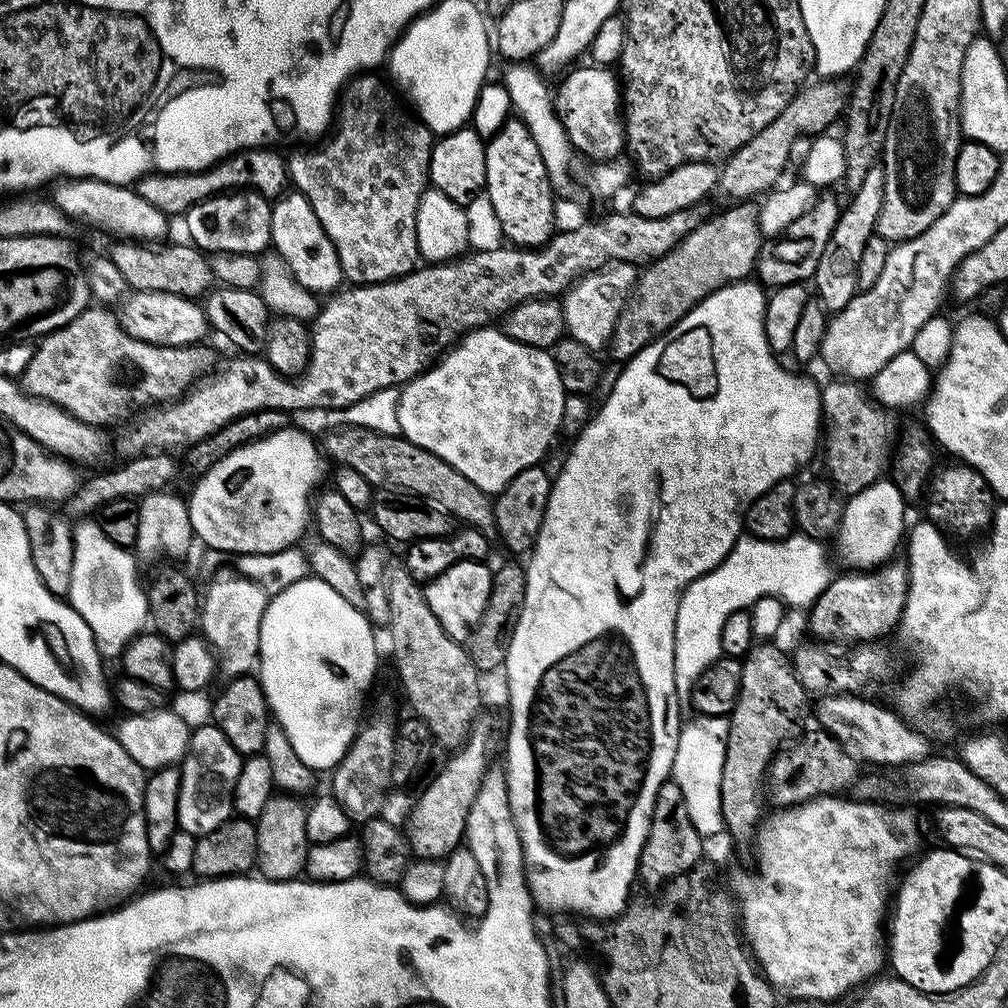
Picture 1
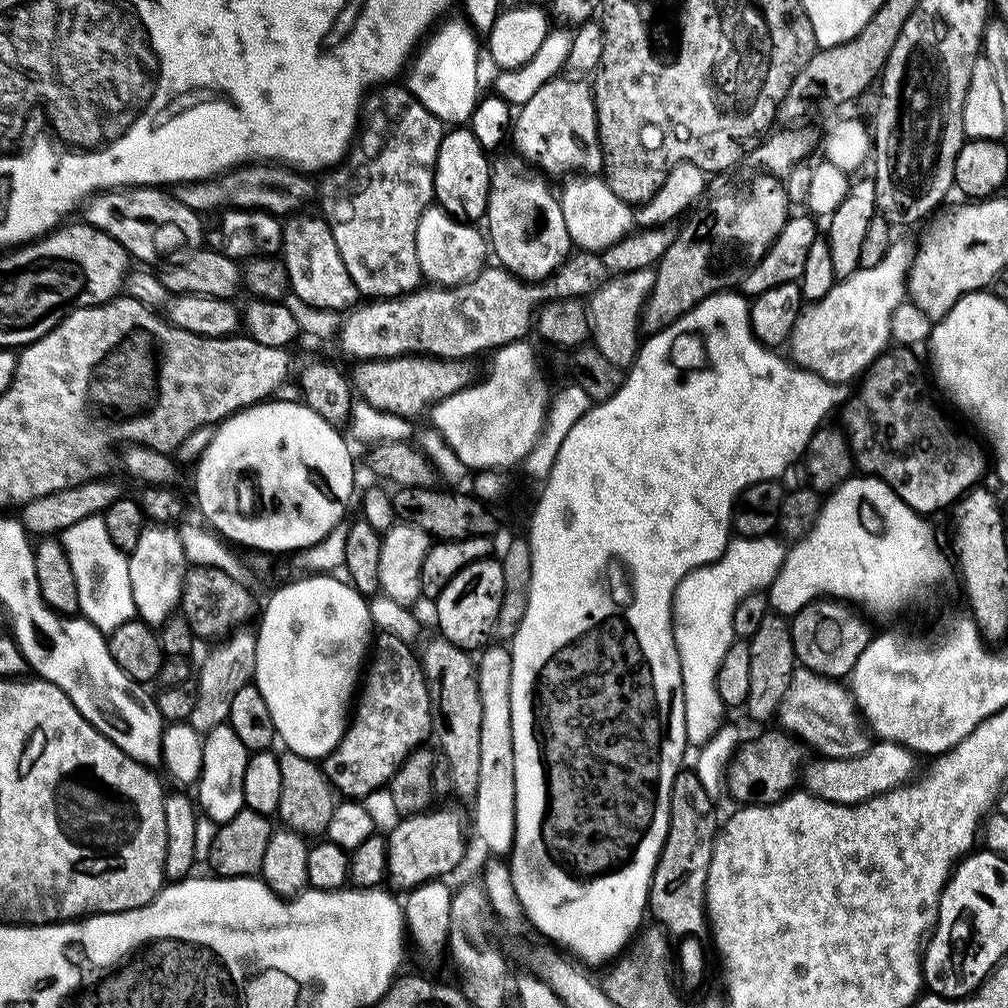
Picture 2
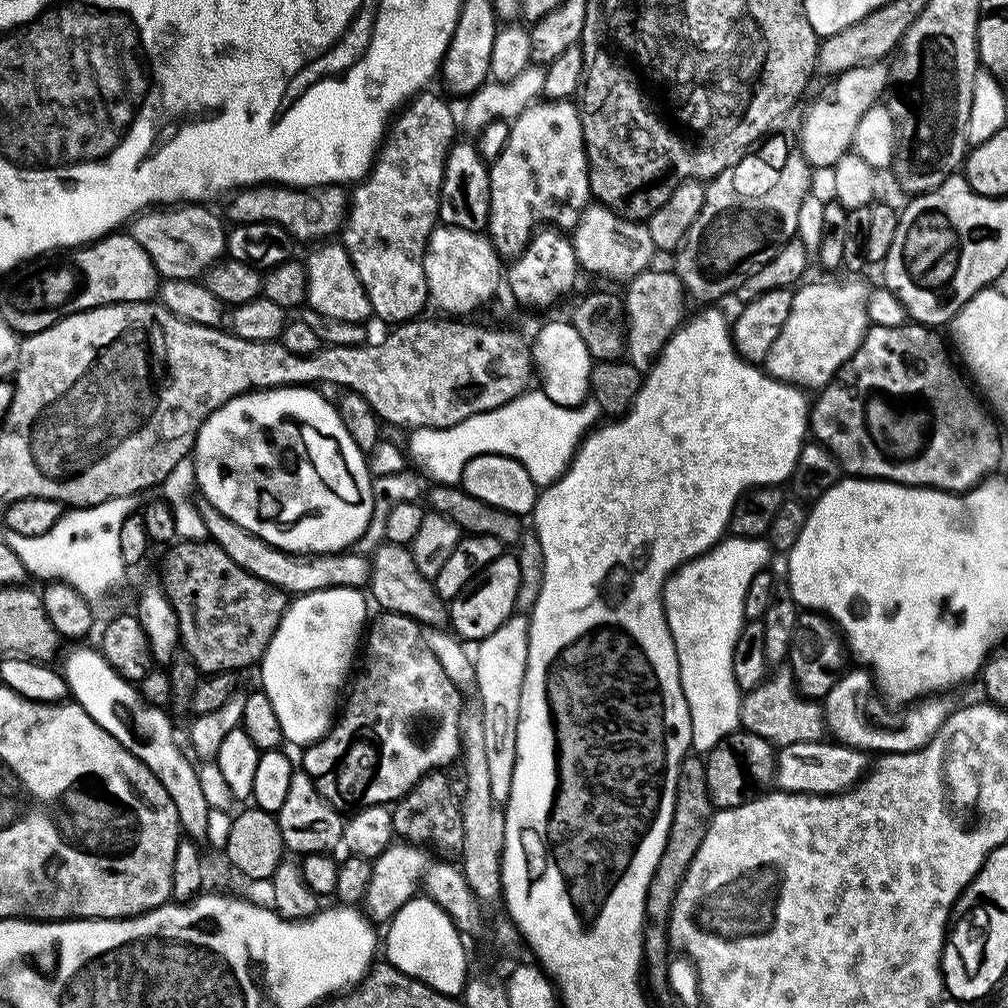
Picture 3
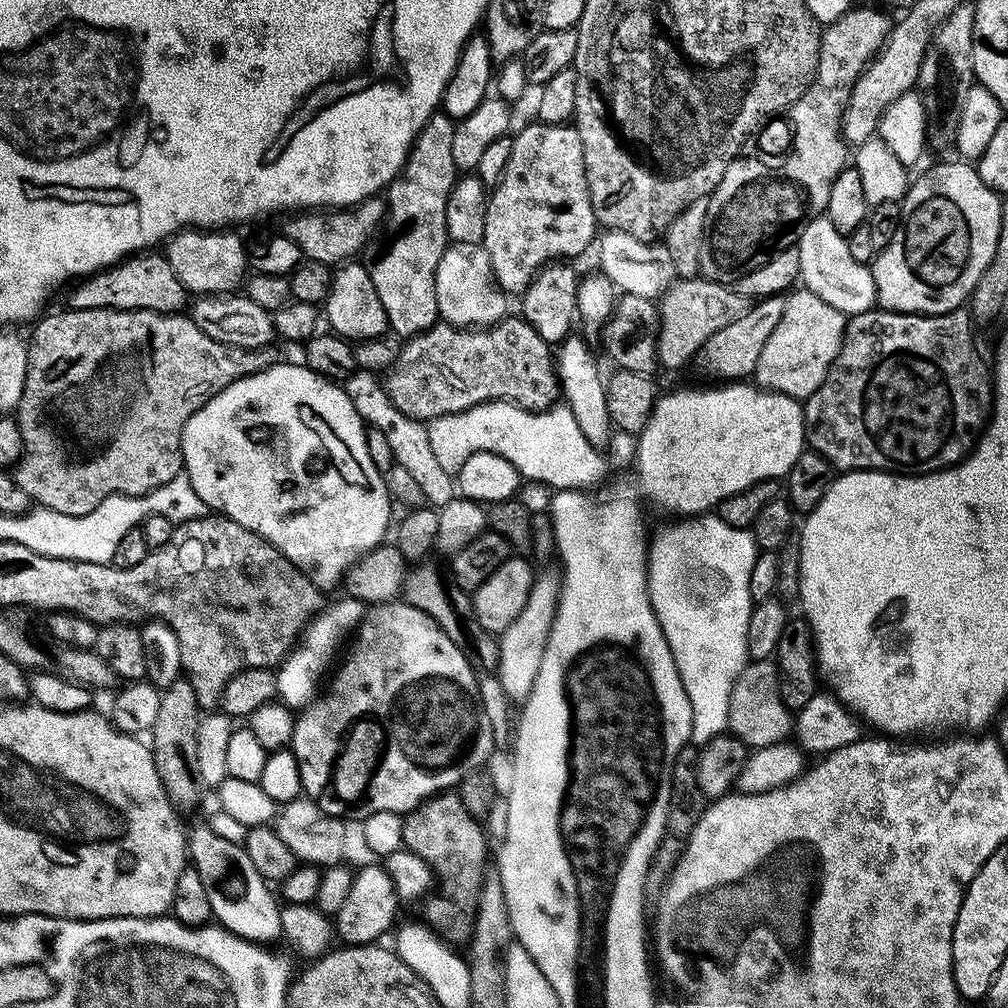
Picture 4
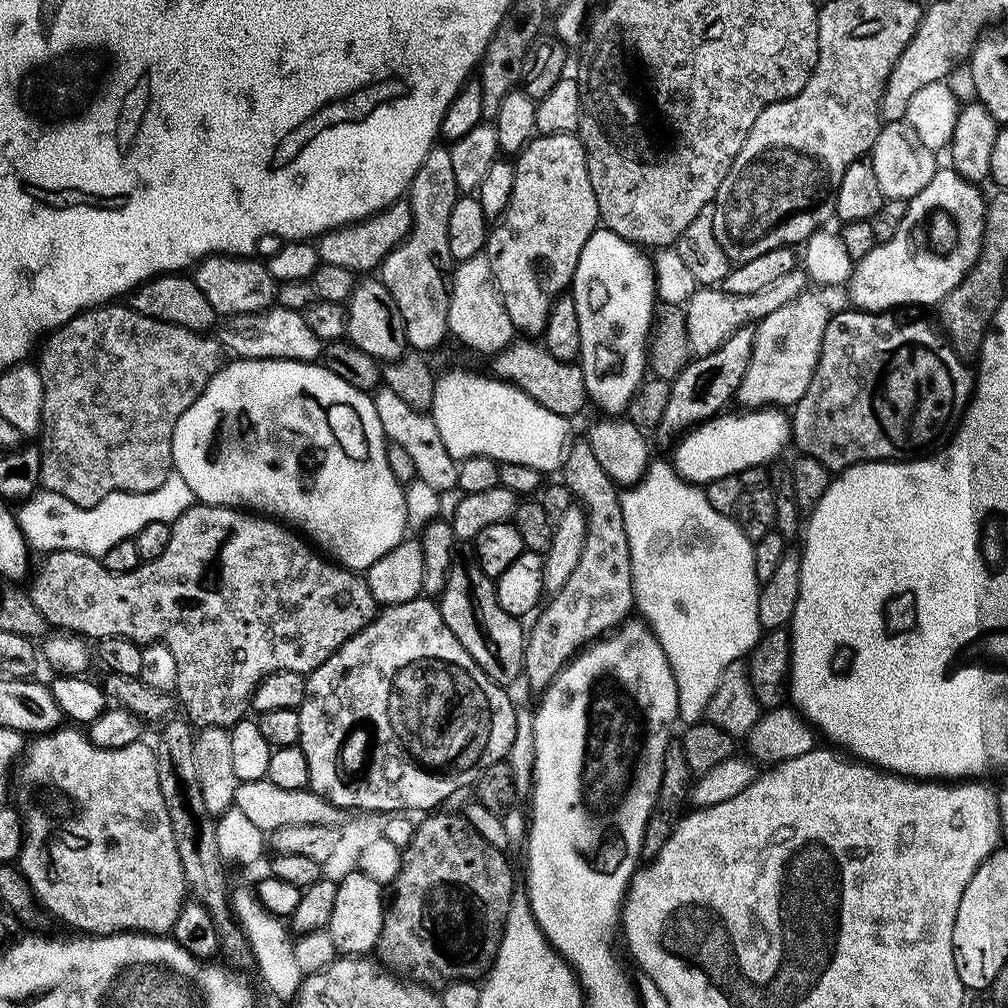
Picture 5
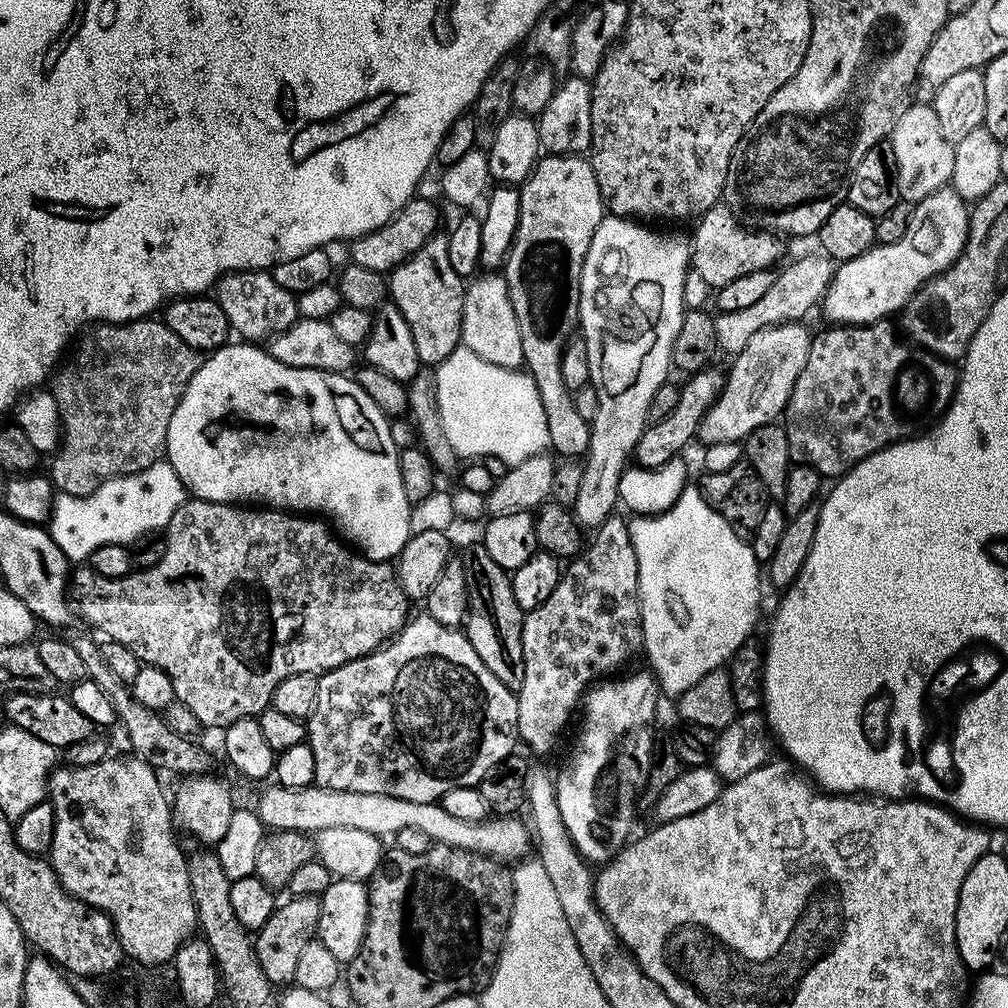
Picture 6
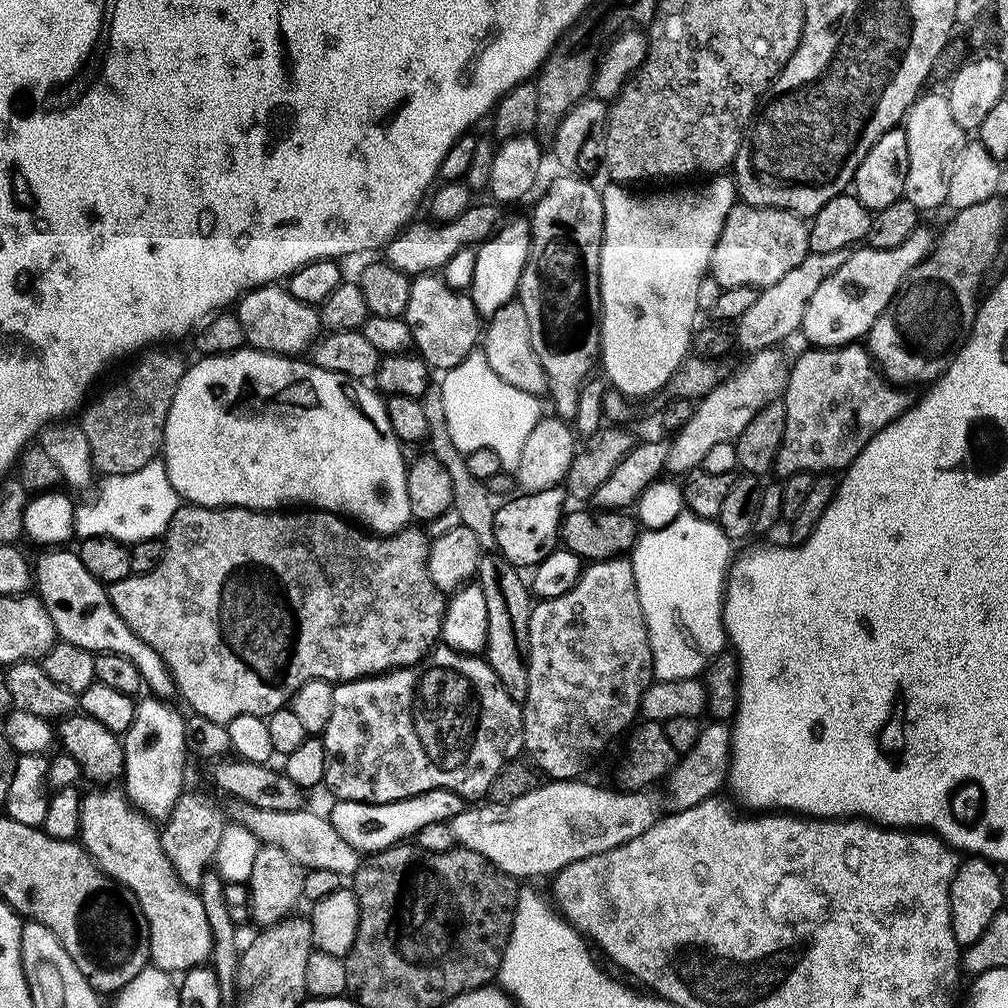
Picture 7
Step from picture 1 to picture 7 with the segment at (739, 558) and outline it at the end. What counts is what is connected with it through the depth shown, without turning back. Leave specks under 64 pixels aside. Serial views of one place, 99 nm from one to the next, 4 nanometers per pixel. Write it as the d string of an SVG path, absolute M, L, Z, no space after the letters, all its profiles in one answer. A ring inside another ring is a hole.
M681 514L662 529L645 531L630 552L638 598L646 618L652 670L656 680L691 680L721 655L726 648L724 634L724 585L733 559L733 541L721 530L716 520L703 520L701 516Z

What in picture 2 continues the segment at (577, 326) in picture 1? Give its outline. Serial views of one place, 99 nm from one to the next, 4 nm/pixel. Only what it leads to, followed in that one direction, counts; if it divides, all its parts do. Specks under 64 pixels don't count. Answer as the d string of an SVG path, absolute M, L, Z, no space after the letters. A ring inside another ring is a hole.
M652 268L630 270L611 276L607 282L587 297L586 307L591 328L590 340L610 363L617 366L631 365L642 343L642 309L652 287L656 274Z

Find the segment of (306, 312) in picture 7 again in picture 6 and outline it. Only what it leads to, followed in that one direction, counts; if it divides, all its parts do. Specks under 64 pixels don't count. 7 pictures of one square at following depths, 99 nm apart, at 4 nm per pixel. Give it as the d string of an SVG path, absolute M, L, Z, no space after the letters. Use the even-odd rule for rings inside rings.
M271 271L229 272L214 285L214 299L226 314L233 333L244 342L268 342L290 330L298 319L298 300L274 282Z

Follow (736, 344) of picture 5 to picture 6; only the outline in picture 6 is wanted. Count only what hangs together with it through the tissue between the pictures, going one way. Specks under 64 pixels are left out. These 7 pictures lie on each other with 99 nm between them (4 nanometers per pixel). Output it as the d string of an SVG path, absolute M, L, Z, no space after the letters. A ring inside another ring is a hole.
M707 366L699 372L693 372L687 377L685 383L683 382L680 389L680 401L678 406L674 408L671 414L666 415L661 420L649 423L645 427L643 434L640 435L640 440L636 443L636 451L634 453L634 460L641 468L658 468L662 467L664 463L669 462L670 459L679 457L684 451L683 448L688 443L697 439L697 432L699 430L700 420L703 419L705 414L714 406L725 384L725 369L714 368L715 366Z

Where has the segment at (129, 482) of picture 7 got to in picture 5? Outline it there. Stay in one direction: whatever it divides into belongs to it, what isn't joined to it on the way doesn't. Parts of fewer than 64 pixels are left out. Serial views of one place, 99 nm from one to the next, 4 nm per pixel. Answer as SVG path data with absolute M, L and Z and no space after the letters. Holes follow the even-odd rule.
M168 475L158 490L148 492L111 492L94 507L82 508L70 502L62 494L43 488L21 501L15 516L27 543L36 551L67 551L86 553L88 556L103 557L106 550L122 540L133 539L138 530L149 522L177 520L195 503L195 496L181 475Z

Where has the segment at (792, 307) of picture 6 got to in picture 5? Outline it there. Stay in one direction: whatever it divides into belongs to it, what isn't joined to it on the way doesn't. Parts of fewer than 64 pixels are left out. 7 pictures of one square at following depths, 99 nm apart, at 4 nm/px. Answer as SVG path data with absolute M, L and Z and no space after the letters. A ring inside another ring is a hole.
M797 270L770 282L770 286L757 290L755 294L735 296L716 286L697 287L686 305L688 342L691 351L696 356L705 356L718 350L740 328L756 326L774 310L779 310L787 303L794 302L806 292L809 284L808 276L803 271Z

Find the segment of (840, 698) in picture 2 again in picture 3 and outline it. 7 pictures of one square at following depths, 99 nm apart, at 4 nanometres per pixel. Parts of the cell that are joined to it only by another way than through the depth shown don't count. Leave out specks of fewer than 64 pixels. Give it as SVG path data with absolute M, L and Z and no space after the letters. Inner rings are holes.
M787 662L773 667L758 687L743 693L740 701L740 722L743 731L758 734L774 746L814 742L823 740L826 736L823 707L801 694L792 676L792 665Z

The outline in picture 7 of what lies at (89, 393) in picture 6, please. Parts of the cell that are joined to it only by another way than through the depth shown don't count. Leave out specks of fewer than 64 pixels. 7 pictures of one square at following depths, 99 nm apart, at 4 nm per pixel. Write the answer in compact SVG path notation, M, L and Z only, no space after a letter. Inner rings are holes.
M148 350L135 357L136 365L121 378L117 384L97 391L83 405L84 417L78 420L78 427L86 434L86 442L90 444L92 462L97 473L105 477L130 474L142 469L151 460L161 455L164 446L164 427L170 406L174 402L176 388L184 376L186 361L176 352L160 352L164 350Z

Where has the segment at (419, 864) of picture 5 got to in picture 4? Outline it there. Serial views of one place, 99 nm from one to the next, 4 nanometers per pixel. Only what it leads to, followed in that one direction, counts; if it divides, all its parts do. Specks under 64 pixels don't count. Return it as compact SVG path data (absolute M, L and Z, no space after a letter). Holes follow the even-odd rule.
M452 790L431 796L407 813L403 821L403 847L418 854L422 862L431 866L432 875L438 885L423 901L423 923L449 945L467 945L472 938L476 907L480 904L480 890L486 879L484 867L488 864L488 840L480 829L483 828L481 821L469 814L460 795Z

